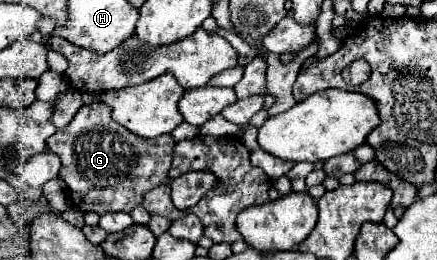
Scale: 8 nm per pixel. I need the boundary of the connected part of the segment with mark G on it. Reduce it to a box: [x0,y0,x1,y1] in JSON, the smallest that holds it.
[47,103,173,215]

